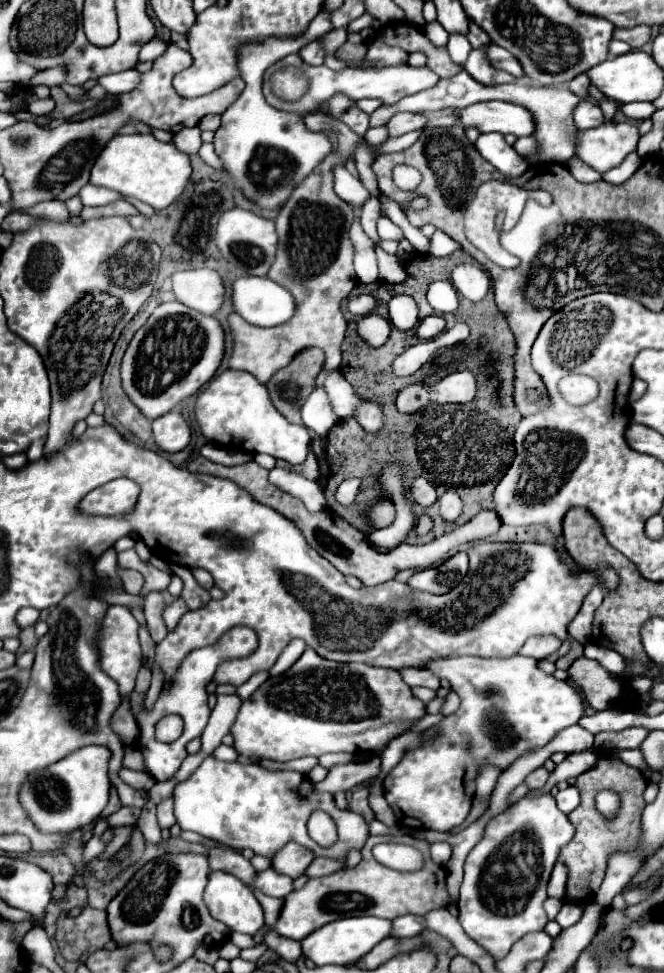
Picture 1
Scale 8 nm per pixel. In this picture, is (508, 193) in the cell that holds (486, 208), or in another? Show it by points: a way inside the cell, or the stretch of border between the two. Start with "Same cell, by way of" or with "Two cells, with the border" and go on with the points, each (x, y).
Same cell, by way of (494, 195)

